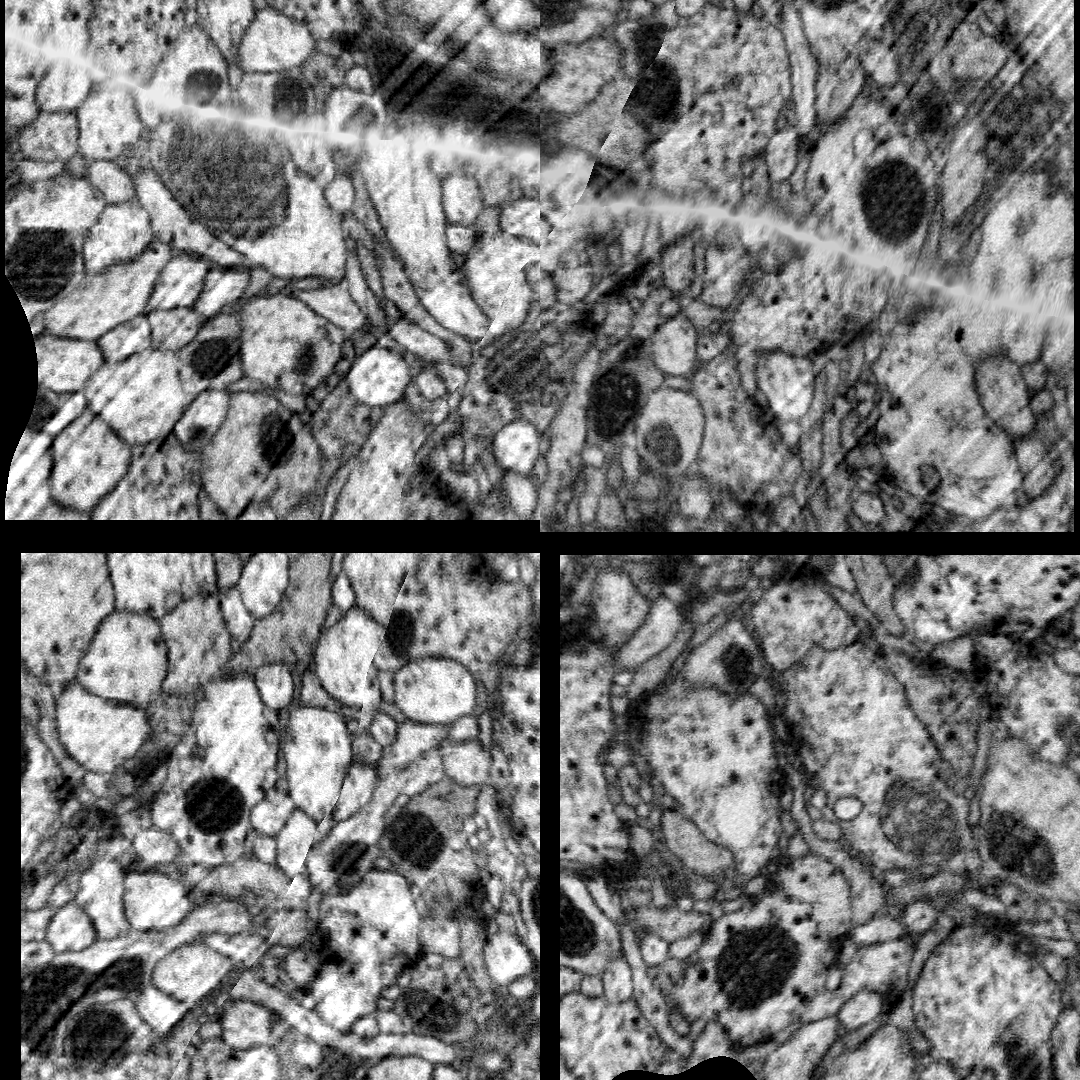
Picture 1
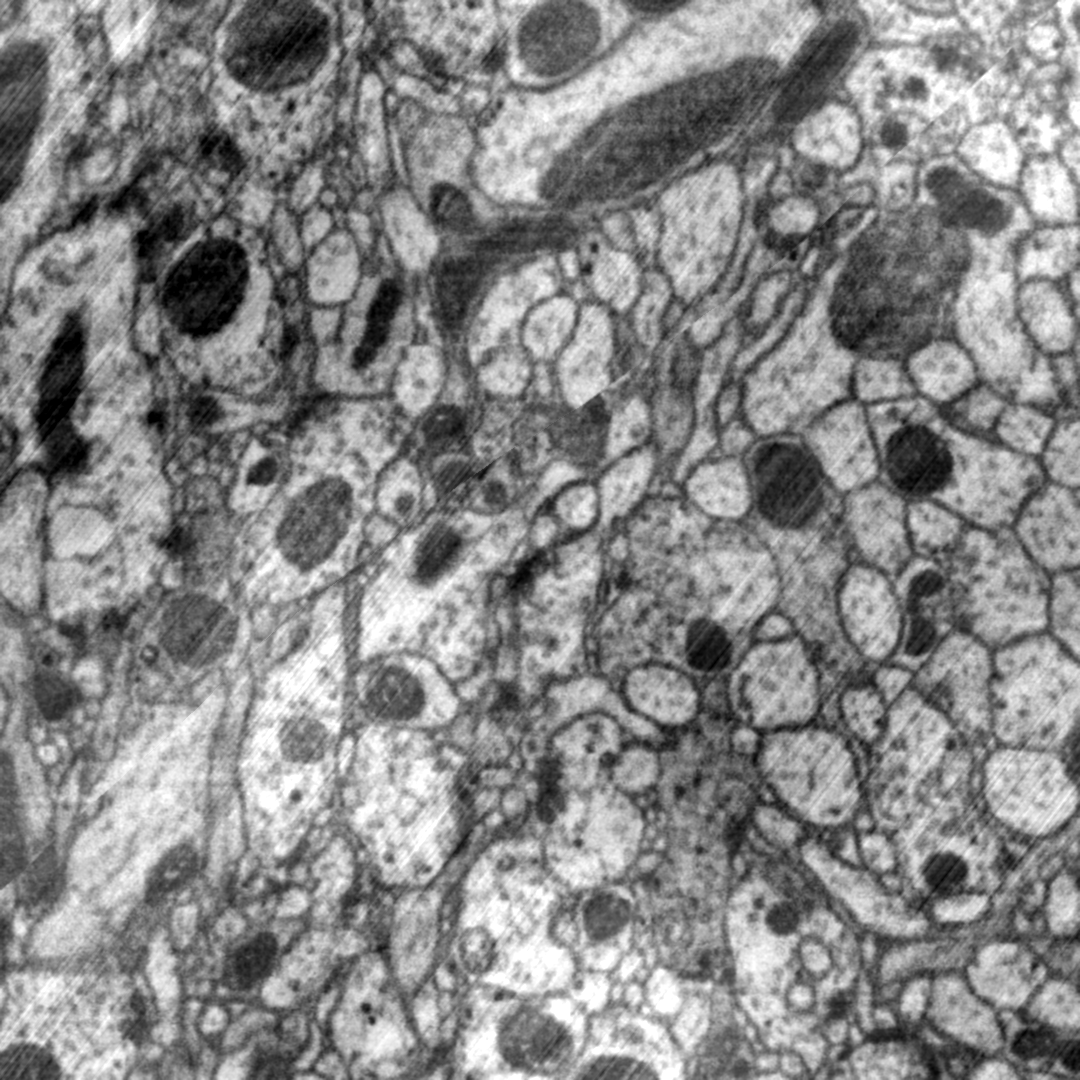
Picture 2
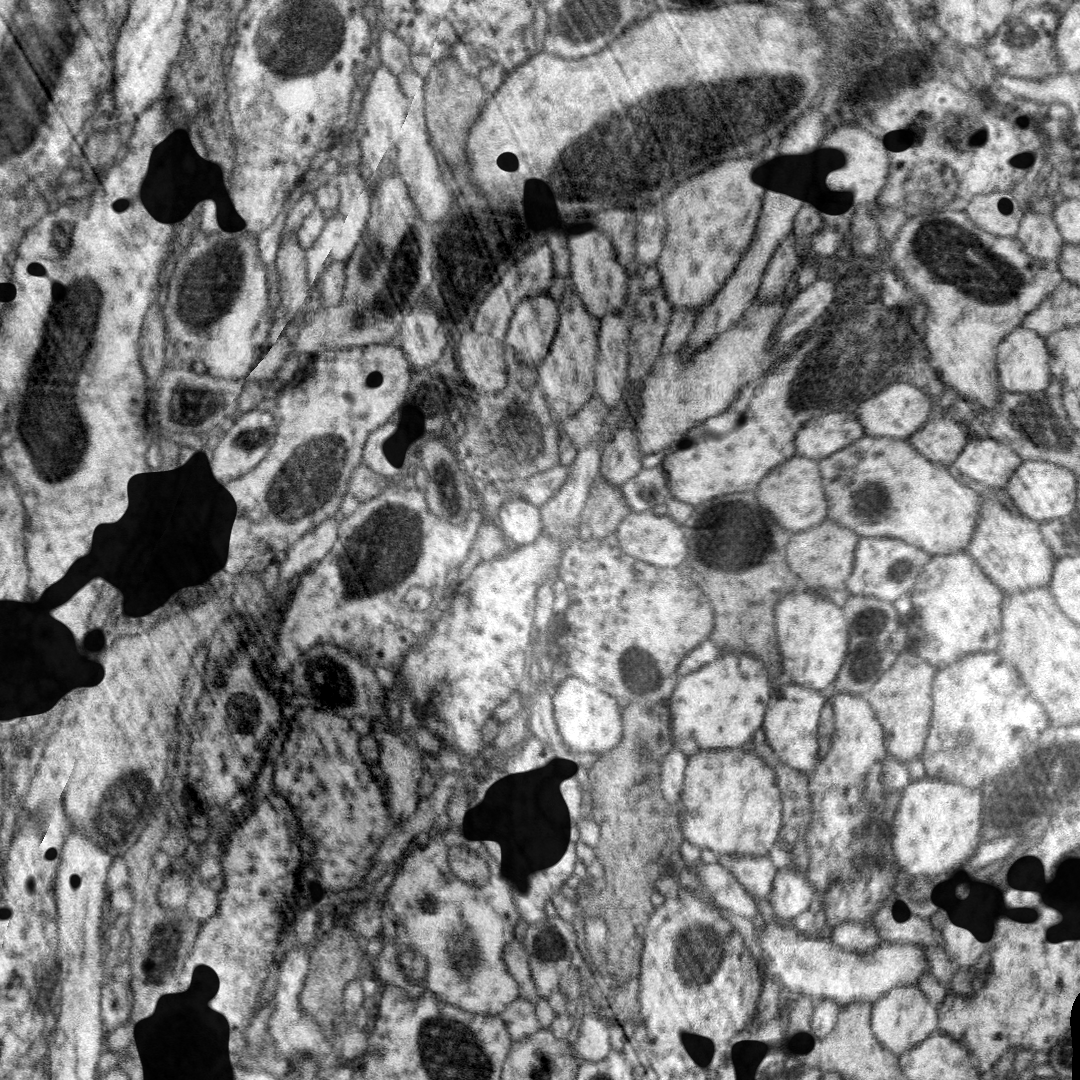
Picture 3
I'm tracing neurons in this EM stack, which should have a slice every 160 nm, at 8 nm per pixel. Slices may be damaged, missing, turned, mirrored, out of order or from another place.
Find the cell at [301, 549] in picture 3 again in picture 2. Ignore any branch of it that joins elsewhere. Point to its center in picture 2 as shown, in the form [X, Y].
[286, 769]

